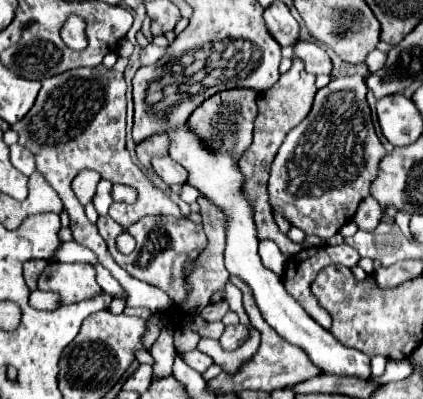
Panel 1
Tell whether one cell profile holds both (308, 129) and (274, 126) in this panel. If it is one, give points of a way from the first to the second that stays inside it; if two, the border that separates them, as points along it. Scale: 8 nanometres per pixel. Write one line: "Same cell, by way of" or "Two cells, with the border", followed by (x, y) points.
Two cells, with the border (272, 206), (268, 191), (268, 181), (273, 160), (281, 144), (285, 141), (287, 134), (309, 115), (318, 90)

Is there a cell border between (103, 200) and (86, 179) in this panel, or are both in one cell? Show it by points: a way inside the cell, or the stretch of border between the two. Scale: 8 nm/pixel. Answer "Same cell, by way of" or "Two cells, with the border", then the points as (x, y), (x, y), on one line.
Two cells, with the border (93, 201), (94, 197), (96, 196), (96, 189), (98, 183), (102, 179)

